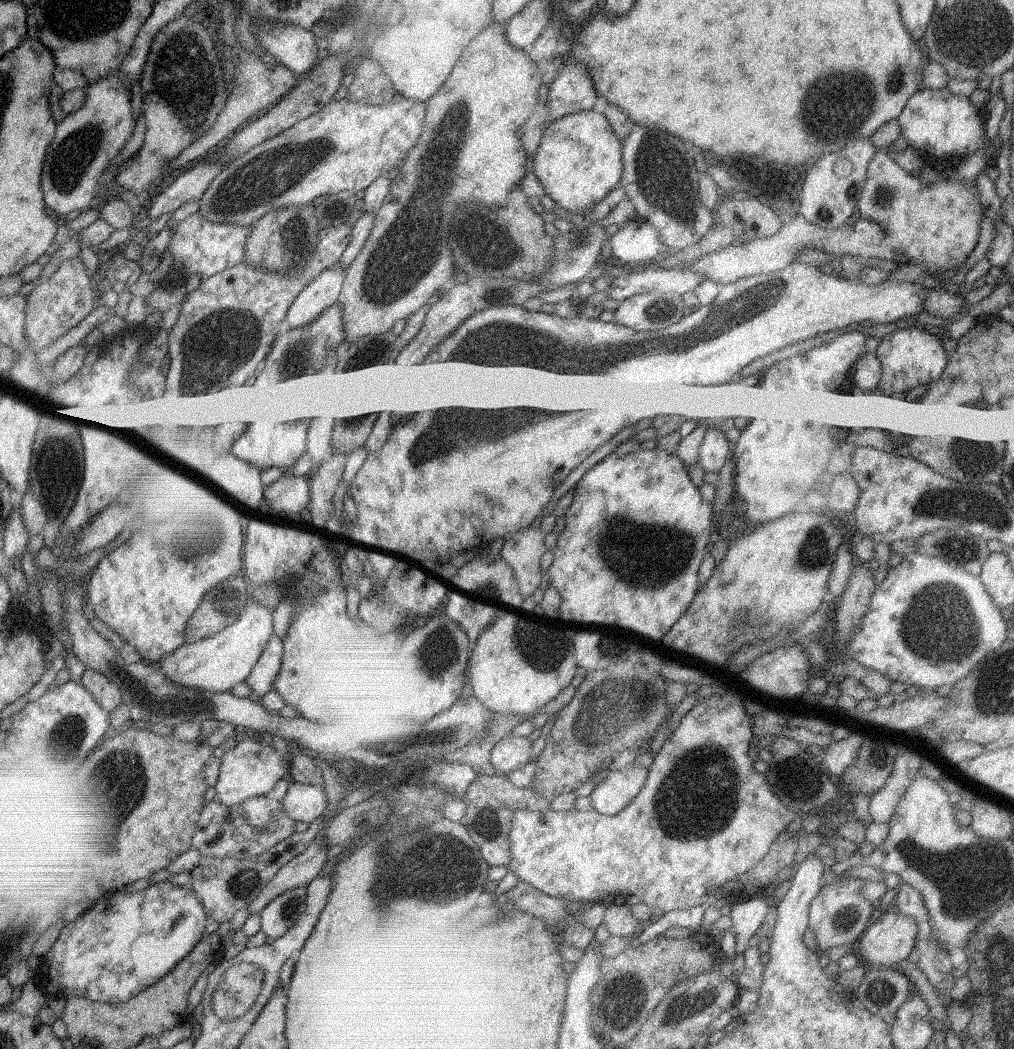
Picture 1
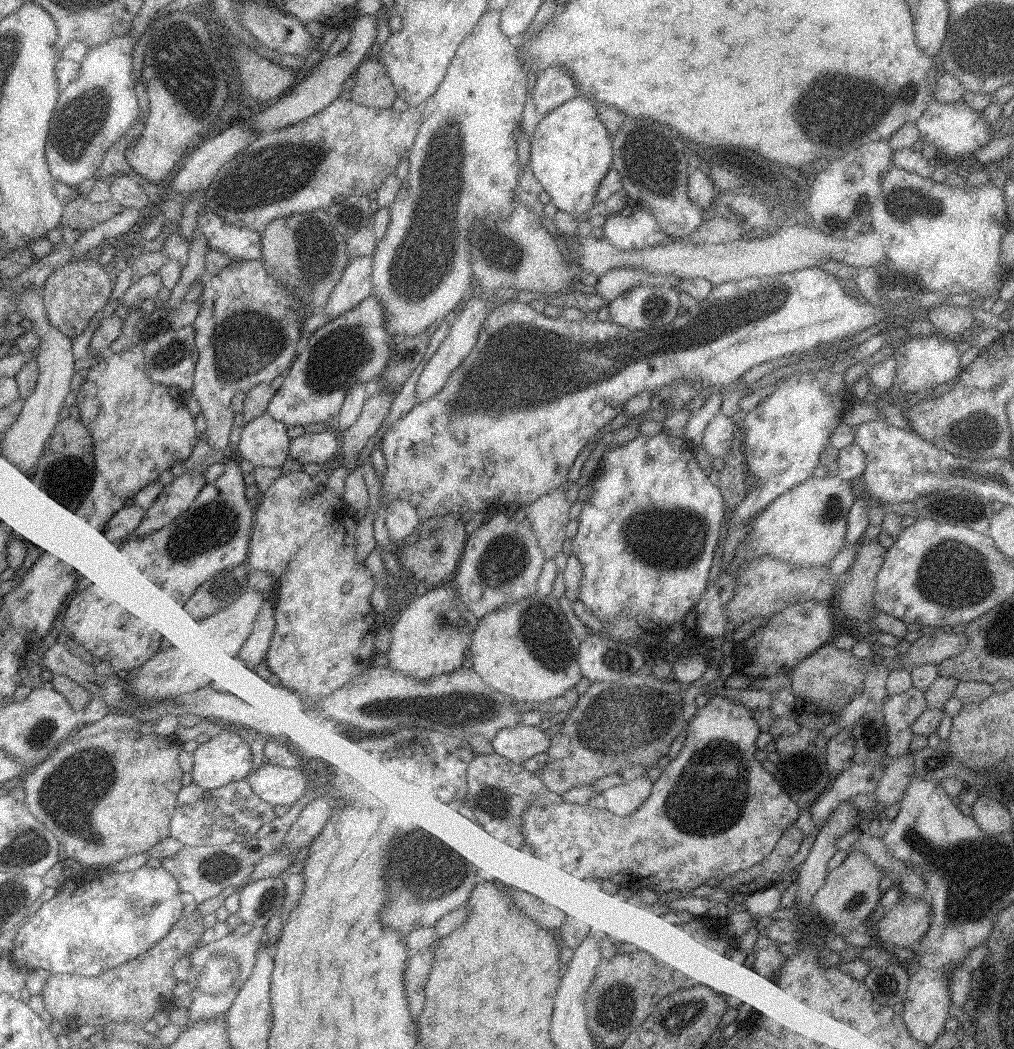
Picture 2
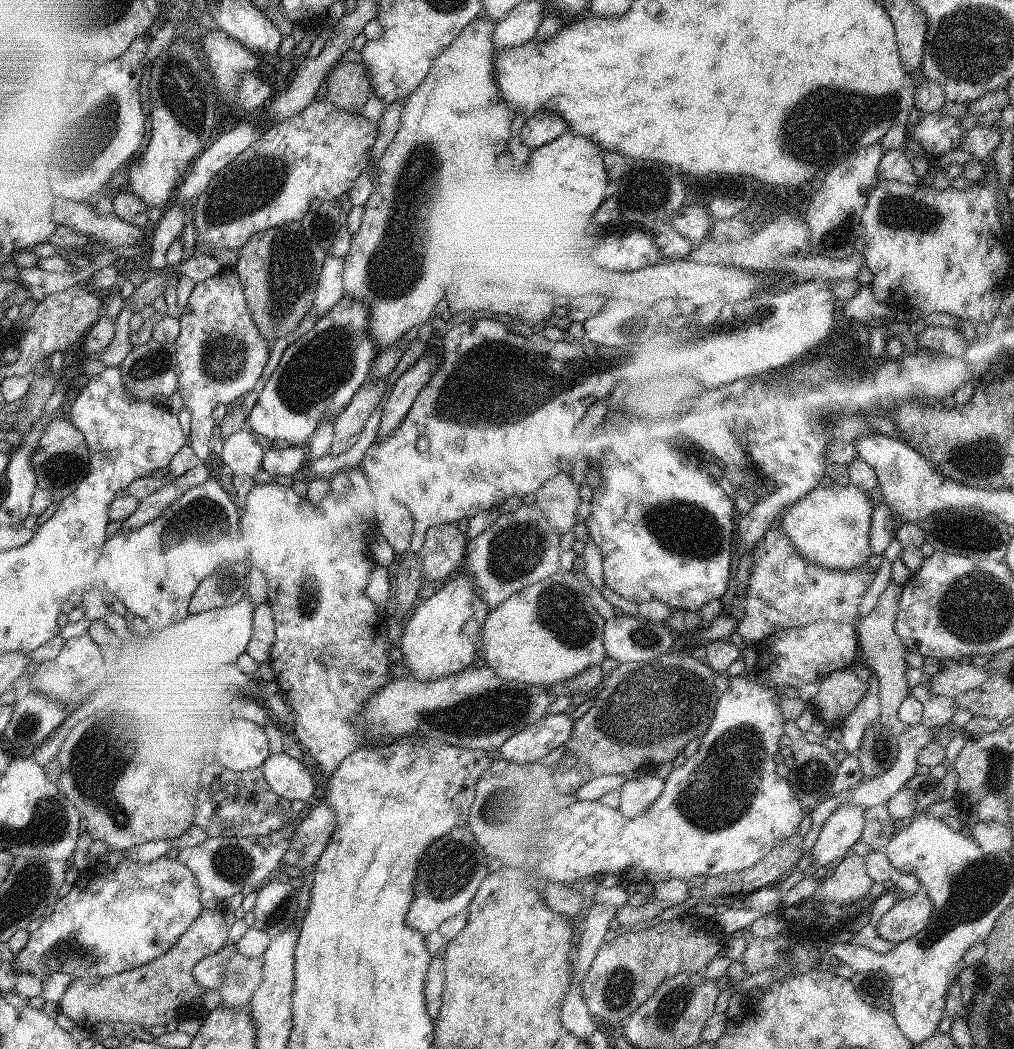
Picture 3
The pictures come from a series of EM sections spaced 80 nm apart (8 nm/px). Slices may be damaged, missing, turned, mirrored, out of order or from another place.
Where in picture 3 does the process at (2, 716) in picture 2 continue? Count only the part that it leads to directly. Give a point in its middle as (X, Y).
(81, 667)

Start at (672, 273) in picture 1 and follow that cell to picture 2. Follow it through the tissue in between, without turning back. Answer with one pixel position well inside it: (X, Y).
(614, 284)

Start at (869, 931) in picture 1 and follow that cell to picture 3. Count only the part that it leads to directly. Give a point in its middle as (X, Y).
(909, 915)

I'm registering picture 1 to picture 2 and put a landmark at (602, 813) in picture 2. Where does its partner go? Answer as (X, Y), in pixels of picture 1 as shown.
(595, 820)

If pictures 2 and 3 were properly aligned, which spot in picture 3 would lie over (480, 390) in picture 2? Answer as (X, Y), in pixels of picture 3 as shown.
(448, 404)

